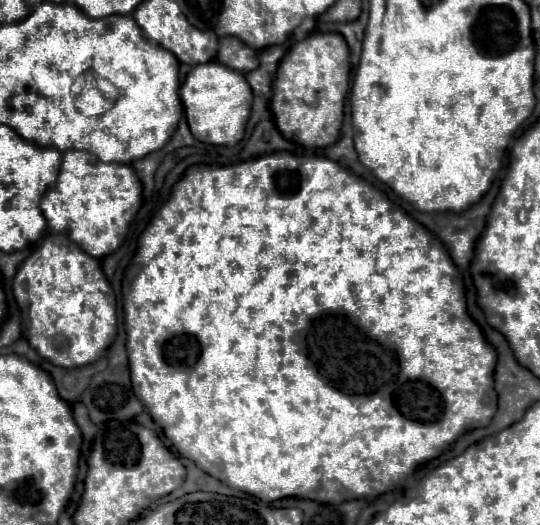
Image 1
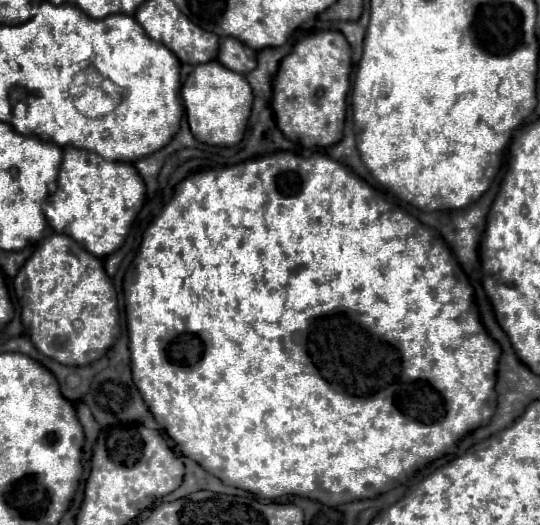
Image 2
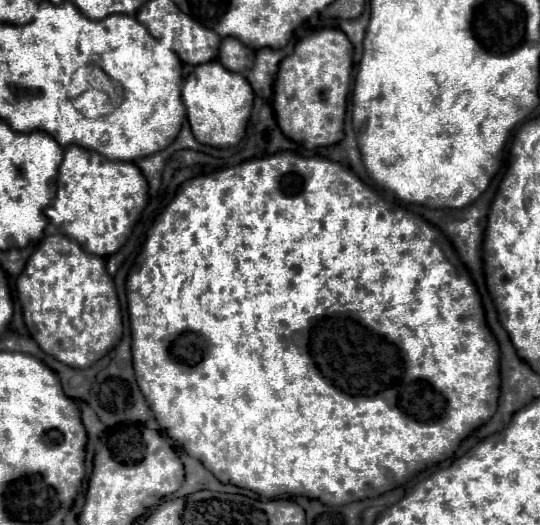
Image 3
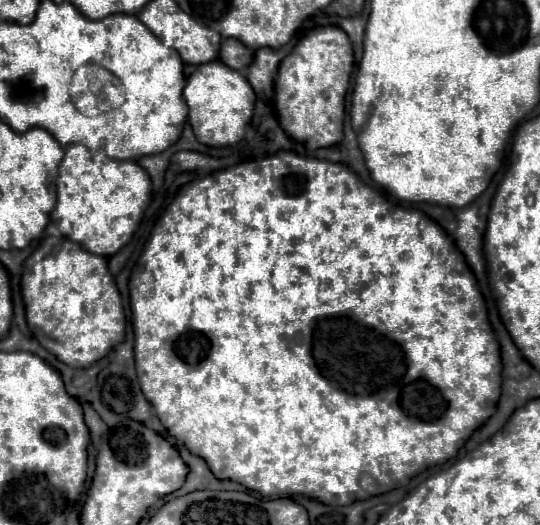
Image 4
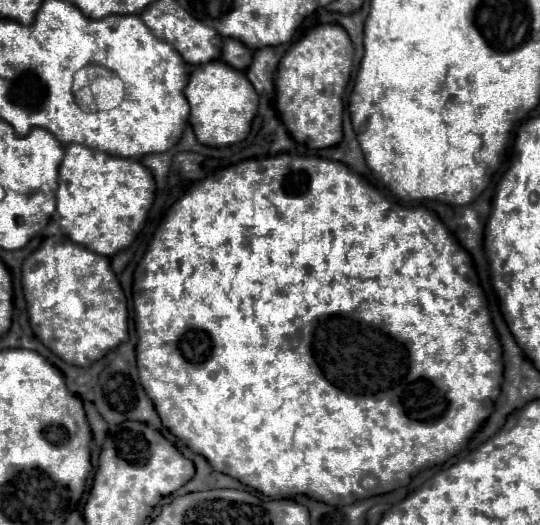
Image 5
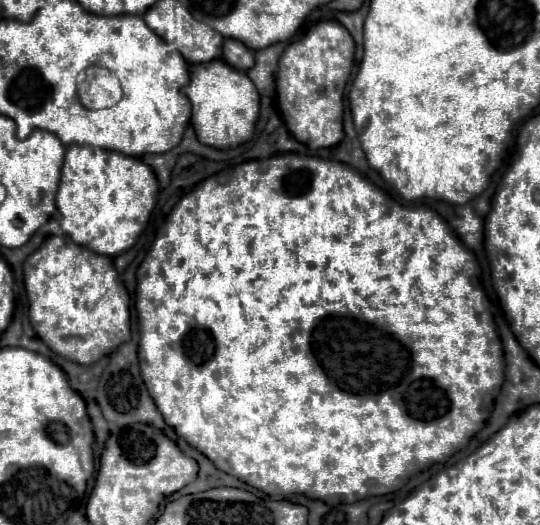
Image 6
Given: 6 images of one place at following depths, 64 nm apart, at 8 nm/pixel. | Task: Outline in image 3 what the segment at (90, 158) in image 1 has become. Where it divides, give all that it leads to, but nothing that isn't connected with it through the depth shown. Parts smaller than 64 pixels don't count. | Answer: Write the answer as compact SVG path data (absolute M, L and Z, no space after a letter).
M68 146L60 164L58 190L50 208L50 218L64 236L76 240L86 252L110 256L128 240L146 202L148 182L134 162L112 162L98 152Z

